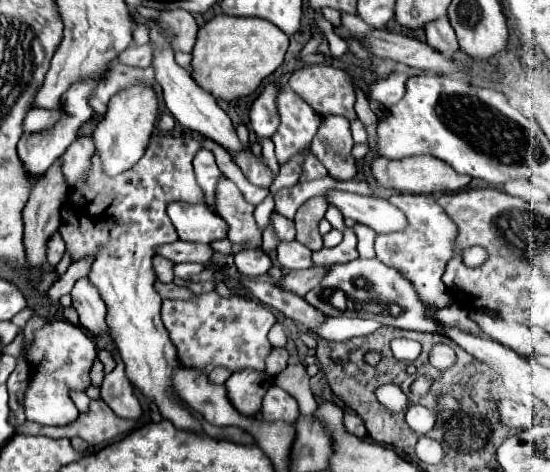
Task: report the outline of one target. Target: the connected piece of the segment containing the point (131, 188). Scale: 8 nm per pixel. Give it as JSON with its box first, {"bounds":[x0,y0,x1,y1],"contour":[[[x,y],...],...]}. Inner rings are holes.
{"bounds":[59,134,203,434],"contour":[[[155,134],[137,166],[125,170],[117,178],[105,178],[105,174],[101,174],[95,154],[91,160],[93,166],[87,174],[87,184],[73,190],[67,204],[61,208],[59,230],[73,260],[93,254],[97,246],[103,246],[91,266],[89,280],[97,286],[101,298],[105,298],[109,328],[113,330],[113,342],[119,346],[117,350],[125,362],[125,374],[151,402],[157,404],[163,418],[171,420],[175,428],[195,434],[203,434],[203,426],[187,408],[181,406],[181,396],[173,384],[179,356],[159,318],[161,296],[153,290],[157,278],[153,274],[151,258],[155,256],[155,246],[169,244],[179,238],[175,226],[165,214],[165,206],[171,200],[203,200],[203,190],[195,180],[191,164],[199,148],[201,144],[193,138]],[[169,390],[173,392],[173,398],[169,396]]]}

